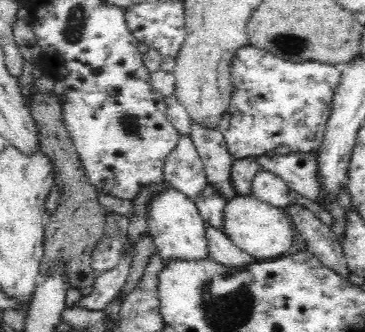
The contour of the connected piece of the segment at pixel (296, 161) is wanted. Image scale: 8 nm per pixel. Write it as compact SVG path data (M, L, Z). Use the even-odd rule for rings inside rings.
M317 151L313 153L290 153L286 155L274 154L267 156L263 154L256 156L259 167L263 171L270 171L287 182L292 191L320 203L322 194L318 182Z

